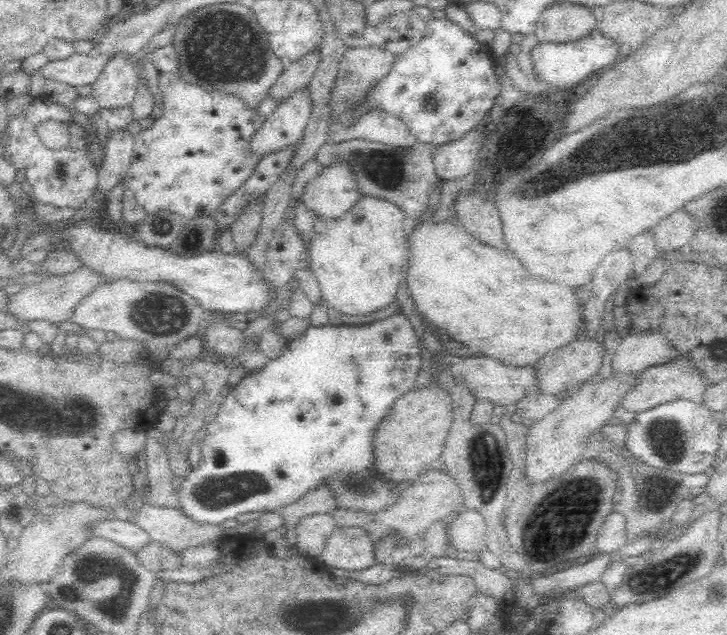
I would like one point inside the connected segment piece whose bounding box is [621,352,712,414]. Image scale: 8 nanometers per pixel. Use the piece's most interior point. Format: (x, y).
(680, 378)

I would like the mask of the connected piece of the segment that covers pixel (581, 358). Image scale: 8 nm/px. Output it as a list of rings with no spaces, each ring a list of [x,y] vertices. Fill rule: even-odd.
[[[586,338],[586,340],[574,340],[558,350],[554,350],[552,354],[548,354],[548,358],[542,359],[542,362],[536,366],[538,370],[538,379],[542,383],[544,394],[556,396],[557,393],[563,391],[571,391],[573,388],[583,385],[590,380],[595,379],[594,376],[600,372],[602,362],[606,356],[606,346],[602,340],[598,338]]]

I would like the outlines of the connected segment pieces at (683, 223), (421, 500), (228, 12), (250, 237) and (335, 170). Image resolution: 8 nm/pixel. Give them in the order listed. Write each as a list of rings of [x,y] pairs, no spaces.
[[[680,210],[664,218],[654,226],[656,232],[656,242],[660,248],[670,250],[670,248],[680,248],[684,246],[696,232],[696,224],[690,212]]]
[[[430,470],[428,474],[416,478],[408,490],[404,490],[404,502],[400,502],[400,506],[392,506],[392,510],[384,514],[376,514],[376,516],[335,509],[332,512],[335,523],[338,527],[361,526],[371,534],[374,542],[378,542],[388,534],[398,536],[402,540],[405,540],[404,538],[410,540],[423,532],[424,528],[428,528],[432,522],[440,522],[464,506],[464,492],[460,488],[459,481],[456,482],[454,478],[446,472]]]
[[[250,3],[214,4],[186,18],[189,30],[175,33],[171,39],[180,57],[180,75],[208,90],[238,94],[257,107],[278,82],[287,63],[271,49],[264,22],[251,9]]]
[[[263,198],[250,203],[236,222],[230,227],[233,236],[232,252],[236,255],[247,256],[252,245],[257,241],[261,227],[261,209]]]
[[[325,167],[320,176],[308,182],[301,198],[319,214],[340,215],[352,206],[356,194],[354,179],[346,167]]]

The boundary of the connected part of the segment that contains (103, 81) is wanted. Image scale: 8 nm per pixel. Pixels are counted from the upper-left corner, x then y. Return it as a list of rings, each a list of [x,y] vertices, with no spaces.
[[[116,55],[100,73],[96,82],[91,84],[91,96],[95,98],[101,109],[130,109],[136,96],[138,77],[134,65],[127,60],[128,55]]]

